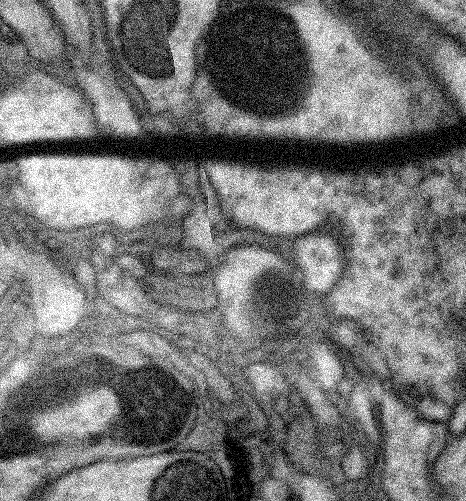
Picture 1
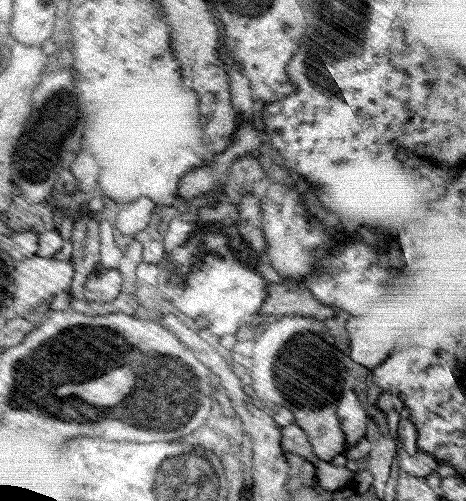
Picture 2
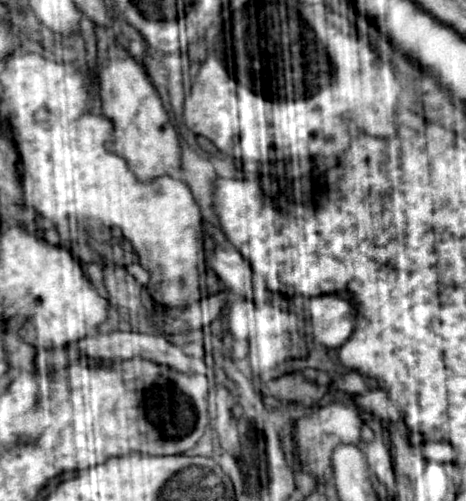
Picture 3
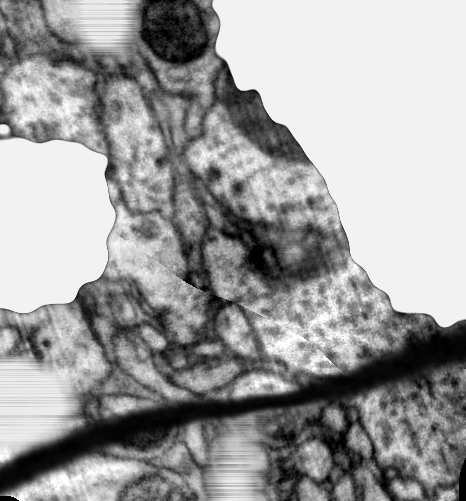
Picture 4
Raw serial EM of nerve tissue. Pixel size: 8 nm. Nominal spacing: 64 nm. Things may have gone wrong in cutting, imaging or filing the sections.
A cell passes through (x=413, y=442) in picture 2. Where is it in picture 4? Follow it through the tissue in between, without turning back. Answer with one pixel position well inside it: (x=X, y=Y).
(x=355, y=437)

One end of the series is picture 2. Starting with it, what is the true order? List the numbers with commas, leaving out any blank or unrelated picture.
2, 1, 4, 3

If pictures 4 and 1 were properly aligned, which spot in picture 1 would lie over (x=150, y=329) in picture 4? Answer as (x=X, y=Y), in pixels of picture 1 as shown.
(x=128, y=258)

